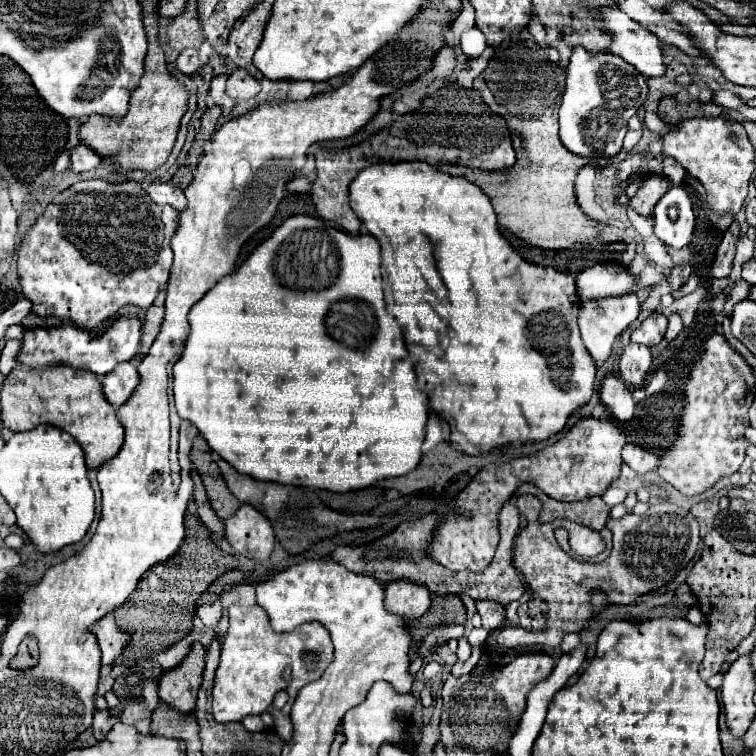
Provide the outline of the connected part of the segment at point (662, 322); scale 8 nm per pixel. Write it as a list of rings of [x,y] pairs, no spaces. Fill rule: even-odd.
[[[660,312],[650,314],[636,330],[632,330],[632,342],[644,344],[644,346],[656,346],[664,334],[666,334],[666,316]]]

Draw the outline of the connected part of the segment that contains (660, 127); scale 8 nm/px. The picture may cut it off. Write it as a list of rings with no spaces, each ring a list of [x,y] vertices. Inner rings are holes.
[[[646,112],[646,114],[644,114],[644,124],[646,124],[648,130],[652,130],[652,132],[660,132],[660,134],[664,134],[664,132],[670,130],[670,128],[676,128],[676,126],[668,126],[668,124],[664,124],[654,112]]]

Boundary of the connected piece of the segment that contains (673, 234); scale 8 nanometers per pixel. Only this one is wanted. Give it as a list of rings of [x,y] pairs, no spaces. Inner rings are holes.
[[[672,186],[654,208],[654,234],[668,246],[690,244],[694,232],[694,206],[688,192]]]

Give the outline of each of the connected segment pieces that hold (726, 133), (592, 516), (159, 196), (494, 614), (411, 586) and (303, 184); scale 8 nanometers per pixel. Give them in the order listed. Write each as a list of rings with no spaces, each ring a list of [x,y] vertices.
[[[718,116],[718,118],[692,118],[692,120],[684,120],[678,124],[676,130],[670,130],[662,136],[662,152],[676,158],[688,174],[692,174],[694,178],[698,178],[708,194],[708,206],[716,212],[732,212],[736,214],[742,204],[744,198],[748,194],[748,184],[754,172],[754,148],[746,136],[746,130],[740,122],[730,120],[728,116]]]
[[[536,490],[536,496],[542,502],[540,518],[544,522],[550,522],[556,518],[568,518],[572,522],[584,524],[594,530],[602,530],[606,526],[610,506],[606,506],[600,496],[586,498],[584,502],[558,502],[558,500],[546,496],[542,490],[540,492]]]
[[[154,182],[148,186],[148,196],[152,202],[156,204],[170,204],[174,206],[176,210],[184,208],[184,194],[182,190],[174,188],[170,182]]]
[[[476,602],[476,608],[478,614],[482,616],[482,626],[488,632],[494,632],[504,624],[504,606],[494,602]]]
[[[392,580],[384,586],[386,608],[392,614],[400,614],[406,620],[420,618],[430,608],[430,592],[424,584],[410,580]]]
[[[296,176],[288,182],[288,192],[308,192],[310,190],[310,182],[304,176]]]

